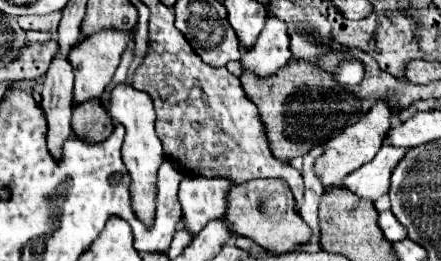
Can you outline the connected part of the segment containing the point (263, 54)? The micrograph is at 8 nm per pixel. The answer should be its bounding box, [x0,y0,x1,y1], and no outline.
[239,20,289,78]

